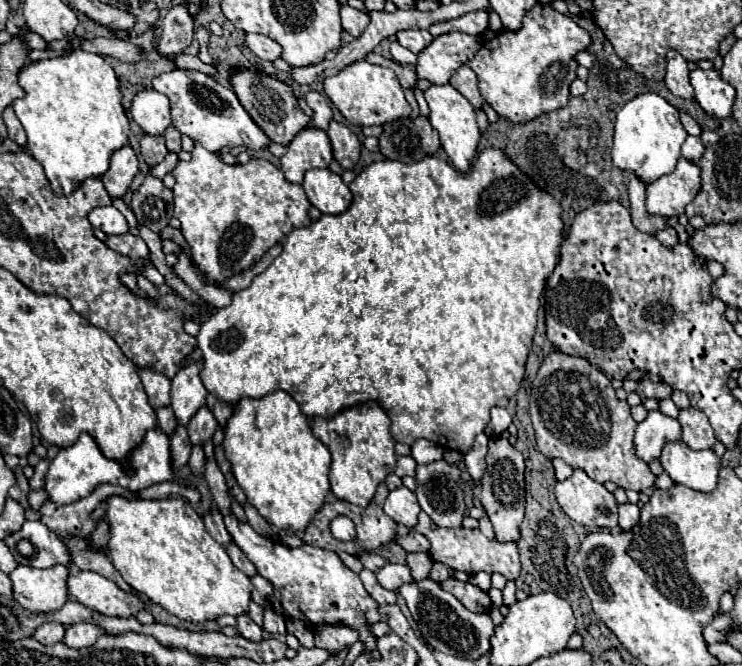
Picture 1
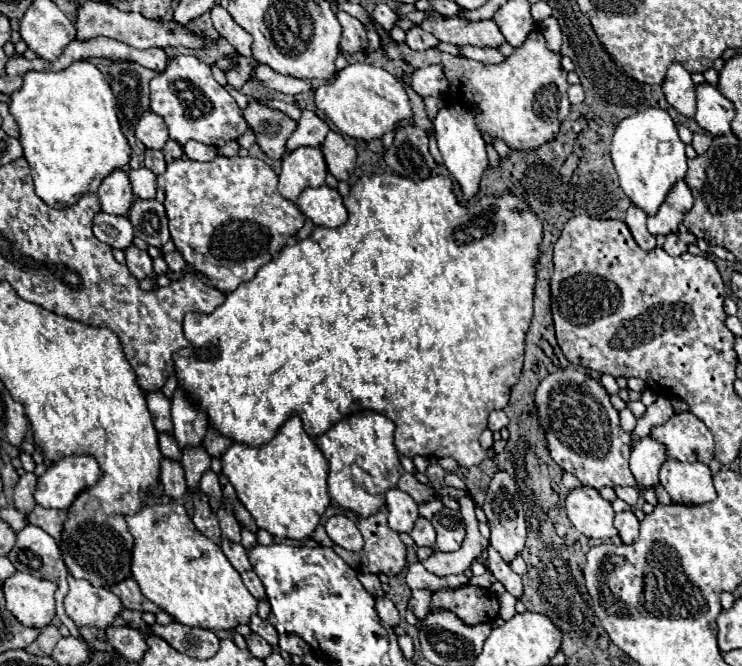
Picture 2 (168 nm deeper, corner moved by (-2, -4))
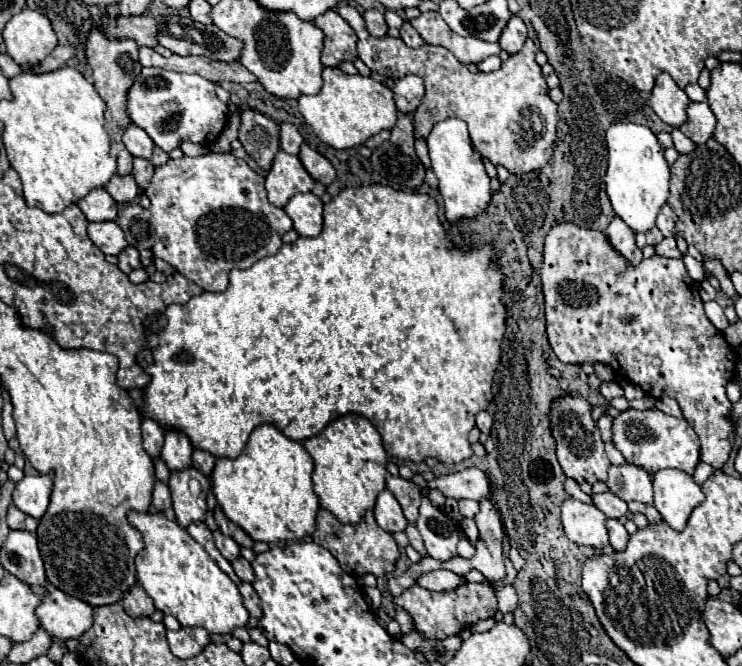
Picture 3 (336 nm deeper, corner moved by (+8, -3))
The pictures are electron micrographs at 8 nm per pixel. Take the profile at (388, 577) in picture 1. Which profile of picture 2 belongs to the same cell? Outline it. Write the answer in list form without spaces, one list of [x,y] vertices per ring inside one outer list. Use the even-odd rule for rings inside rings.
[[[420,562],[408,566],[406,582],[410,588],[426,588],[426,590],[456,590],[469,584],[466,574],[450,574],[450,576],[436,576],[428,572]]]

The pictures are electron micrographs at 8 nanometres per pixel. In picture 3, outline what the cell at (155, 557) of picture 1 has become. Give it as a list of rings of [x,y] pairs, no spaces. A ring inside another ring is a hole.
[[[130,511],[126,517],[144,537],[144,549],[136,555],[136,579],[158,611],[176,617],[184,627],[204,627],[220,635],[232,633],[236,627],[246,627],[250,615],[238,587],[184,527],[166,519],[164,513]]]

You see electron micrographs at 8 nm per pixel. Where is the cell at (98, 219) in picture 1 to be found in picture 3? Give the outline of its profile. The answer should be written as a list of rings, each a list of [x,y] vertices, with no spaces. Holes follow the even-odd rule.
[[[116,221],[88,223],[88,237],[104,255],[118,255],[128,245]]]

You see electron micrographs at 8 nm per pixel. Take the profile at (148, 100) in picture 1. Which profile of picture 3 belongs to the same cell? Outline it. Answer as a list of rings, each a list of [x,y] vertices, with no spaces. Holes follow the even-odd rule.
[[[134,123],[124,131],[122,141],[126,145],[126,149],[134,155],[134,157],[144,157],[150,159],[152,149],[154,149],[154,141],[150,139],[150,135],[146,135],[146,131],[142,131],[142,127],[134,127]]]

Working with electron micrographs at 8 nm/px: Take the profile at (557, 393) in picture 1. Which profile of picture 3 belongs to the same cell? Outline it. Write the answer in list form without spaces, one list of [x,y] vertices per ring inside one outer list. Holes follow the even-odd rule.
[[[562,393],[550,405],[548,419],[550,419],[550,431],[556,441],[556,455],[564,473],[578,483],[586,481],[592,485],[596,481],[606,481],[610,461],[604,451],[604,441],[600,437],[598,423],[592,419],[592,405],[588,403],[588,399],[582,399],[580,395],[572,393]]]

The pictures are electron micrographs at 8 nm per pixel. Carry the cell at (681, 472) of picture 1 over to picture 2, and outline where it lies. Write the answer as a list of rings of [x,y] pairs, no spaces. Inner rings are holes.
[[[666,460],[660,468],[660,484],[668,490],[674,504],[694,506],[716,498],[712,472],[700,462],[680,464],[676,460]]]

